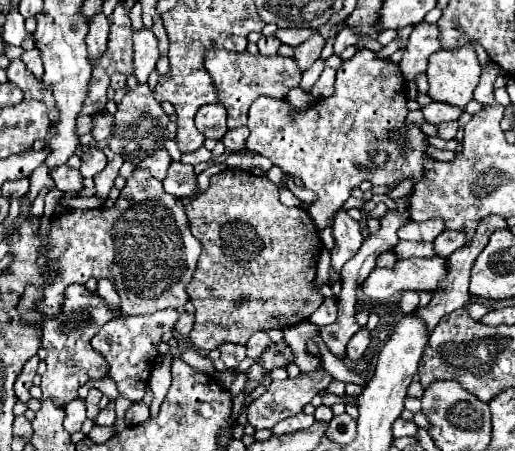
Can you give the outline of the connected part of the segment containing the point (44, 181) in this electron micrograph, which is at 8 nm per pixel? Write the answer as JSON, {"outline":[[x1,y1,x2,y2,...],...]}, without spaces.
{"outline":[[42,163,40,167,36,167,36,171,30,175,30,191,28,191,28,199,36,199,38,193,44,189,44,187,54,187,52,183,52,177,48,173,48,167]]}

